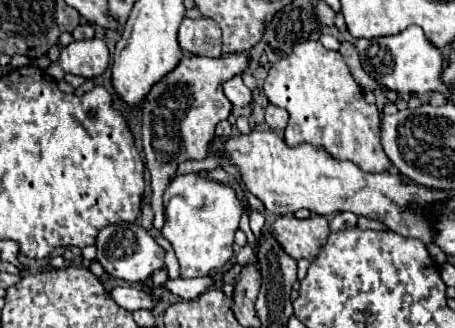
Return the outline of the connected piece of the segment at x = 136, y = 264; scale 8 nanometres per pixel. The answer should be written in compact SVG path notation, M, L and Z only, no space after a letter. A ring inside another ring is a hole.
M117 223L105 227L97 237L97 261L103 269L113 275L115 279L127 283L143 283L147 281L157 269L165 269L165 249L157 245L157 241L147 233L145 227L137 223Z

